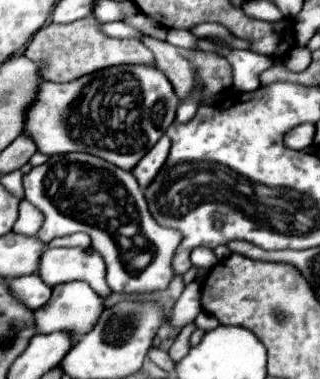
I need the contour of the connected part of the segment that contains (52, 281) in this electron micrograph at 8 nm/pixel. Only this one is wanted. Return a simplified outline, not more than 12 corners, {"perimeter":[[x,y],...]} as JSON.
{"perimeter":[[45,248],[39,276],[49,286],[85,280],[111,294],[93,248]]}

